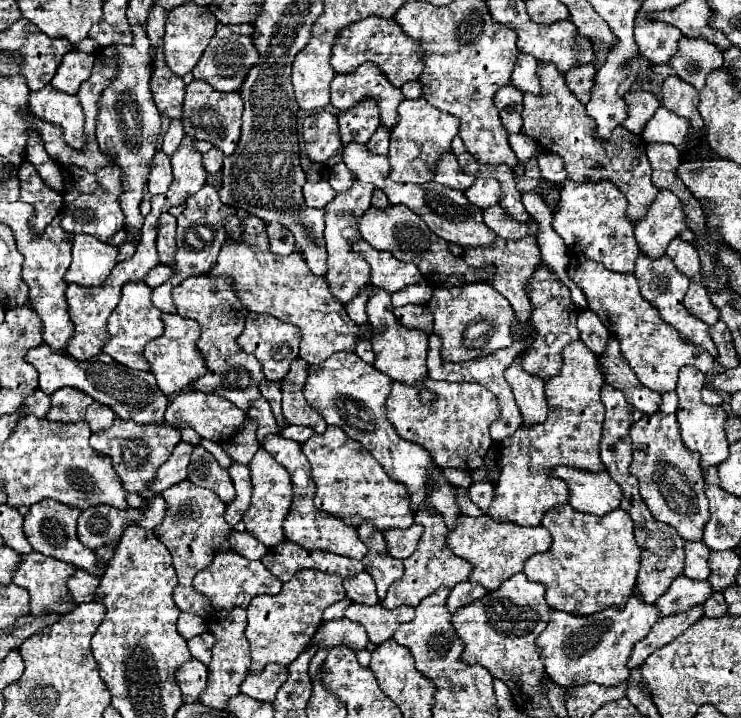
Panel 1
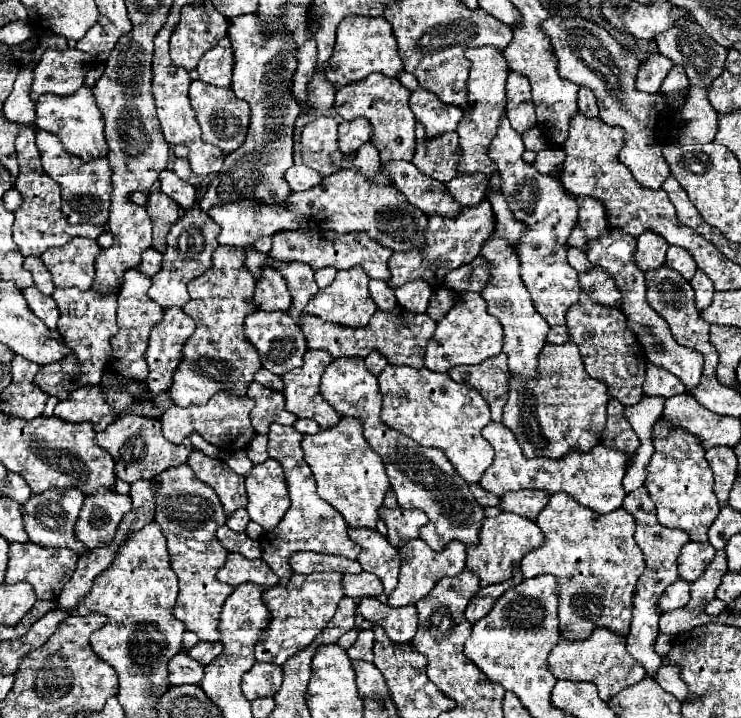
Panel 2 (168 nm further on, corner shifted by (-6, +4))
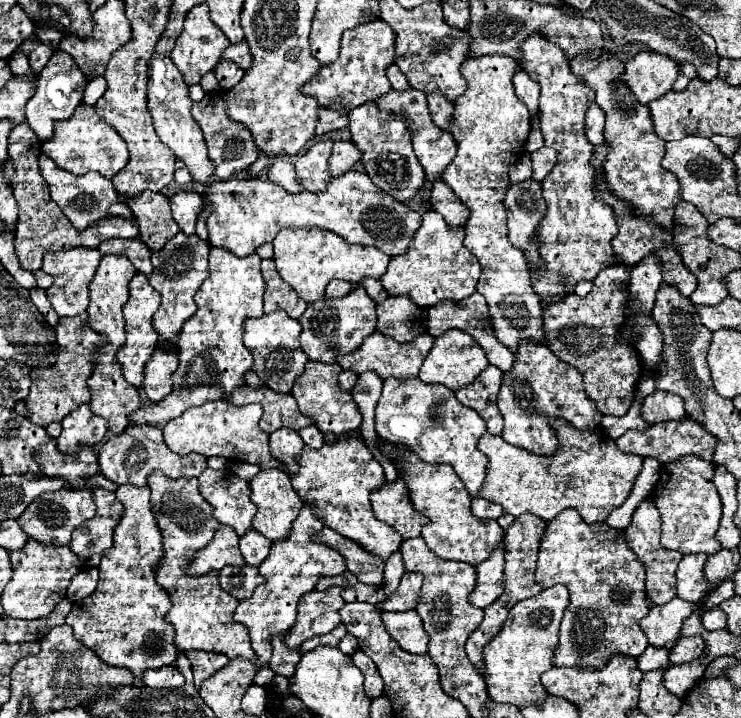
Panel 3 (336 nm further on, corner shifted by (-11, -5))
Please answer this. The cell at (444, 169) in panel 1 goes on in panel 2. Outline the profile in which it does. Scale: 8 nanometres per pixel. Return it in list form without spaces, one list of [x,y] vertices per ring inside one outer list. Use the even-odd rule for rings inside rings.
[[[416,127],[416,155],[412,163],[420,173],[438,181],[450,181],[452,177],[458,177],[460,155],[458,133],[450,133],[442,139],[434,139],[434,143],[426,143],[422,127]]]

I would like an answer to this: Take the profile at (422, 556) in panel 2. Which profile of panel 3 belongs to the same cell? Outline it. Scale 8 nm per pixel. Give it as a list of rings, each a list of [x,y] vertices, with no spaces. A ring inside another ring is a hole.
[[[405,572],[395,594],[387,600],[383,600],[377,608],[383,612],[407,612],[415,608],[415,600],[419,598],[423,576],[419,572]]]

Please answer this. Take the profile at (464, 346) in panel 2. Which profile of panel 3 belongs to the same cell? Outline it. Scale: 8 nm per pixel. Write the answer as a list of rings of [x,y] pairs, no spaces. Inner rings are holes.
[[[451,330],[435,338],[433,348],[419,370],[419,378],[427,384],[443,384],[449,390],[459,390],[471,384],[487,366],[489,364],[487,364],[487,358],[483,356],[483,348],[479,348],[479,344],[475,344],[475,340],[471,340],[471,336],[467,336],[465,332]]]

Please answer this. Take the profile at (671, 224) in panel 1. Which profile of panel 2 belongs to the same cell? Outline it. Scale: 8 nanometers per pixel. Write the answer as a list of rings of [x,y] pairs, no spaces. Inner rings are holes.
[[[644,231],[638,237],[638,249],[634,253],[634,259],[642,271],[660,267],[666,261],[668,247],[670,245],[666,243],[666,239],[662,239],[662,235],[658,235],[654,231]]]

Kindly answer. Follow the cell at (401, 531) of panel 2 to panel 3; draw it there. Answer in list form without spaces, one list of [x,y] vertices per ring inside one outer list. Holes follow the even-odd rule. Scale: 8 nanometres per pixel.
[[[397,478],[395,482],[385,482],[371,492],[373,512],[381,522],[393,526],[405,540],[421,534],[421,526],[429,520],[421,512],[415,510],[409,488],[405,480]]]

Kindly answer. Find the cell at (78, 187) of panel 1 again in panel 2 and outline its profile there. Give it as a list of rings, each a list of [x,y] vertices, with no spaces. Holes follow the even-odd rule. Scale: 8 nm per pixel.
[[[38,129],[36,133],[36,147],[40,151],[44,171],[62,187],[62,213],[68,223],[90,223],[94,227],[106,227],[112,195],[112,169],[108,159],[100,157],[92,161],[82,161],[80,157],[70,155],[56,135],[42,129]]]

